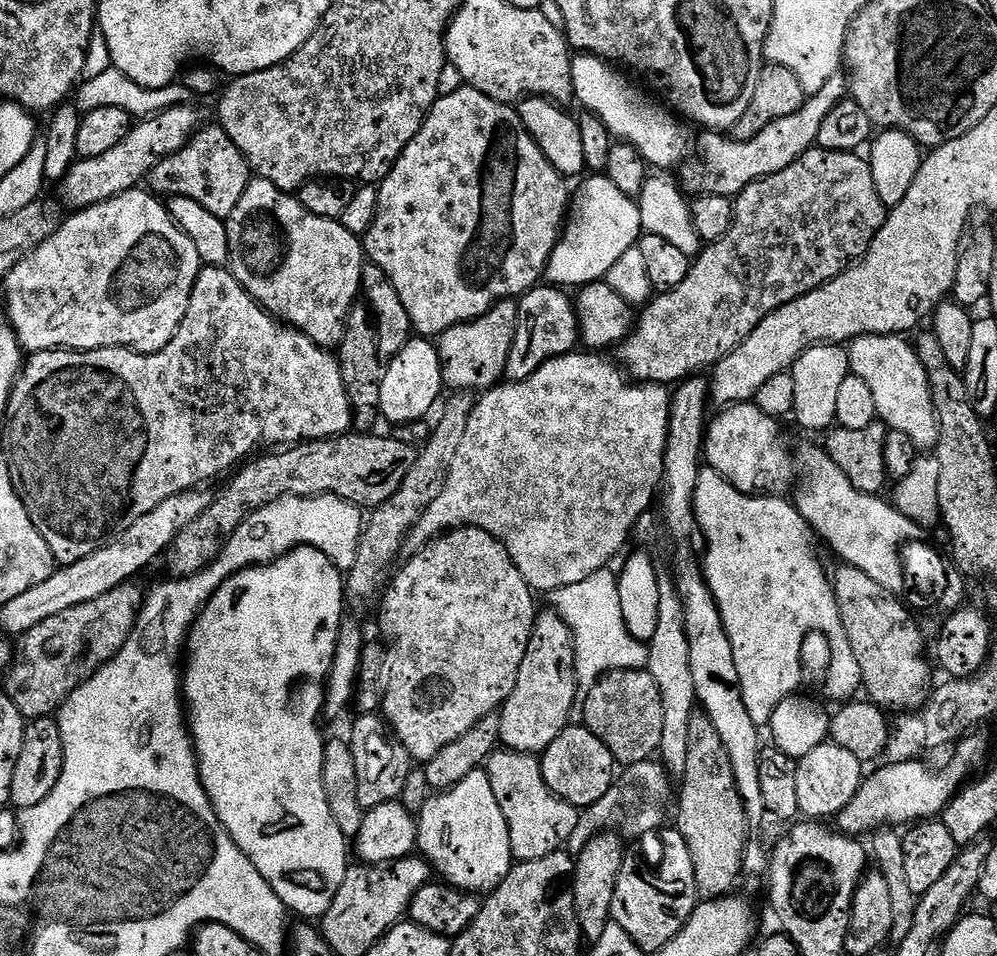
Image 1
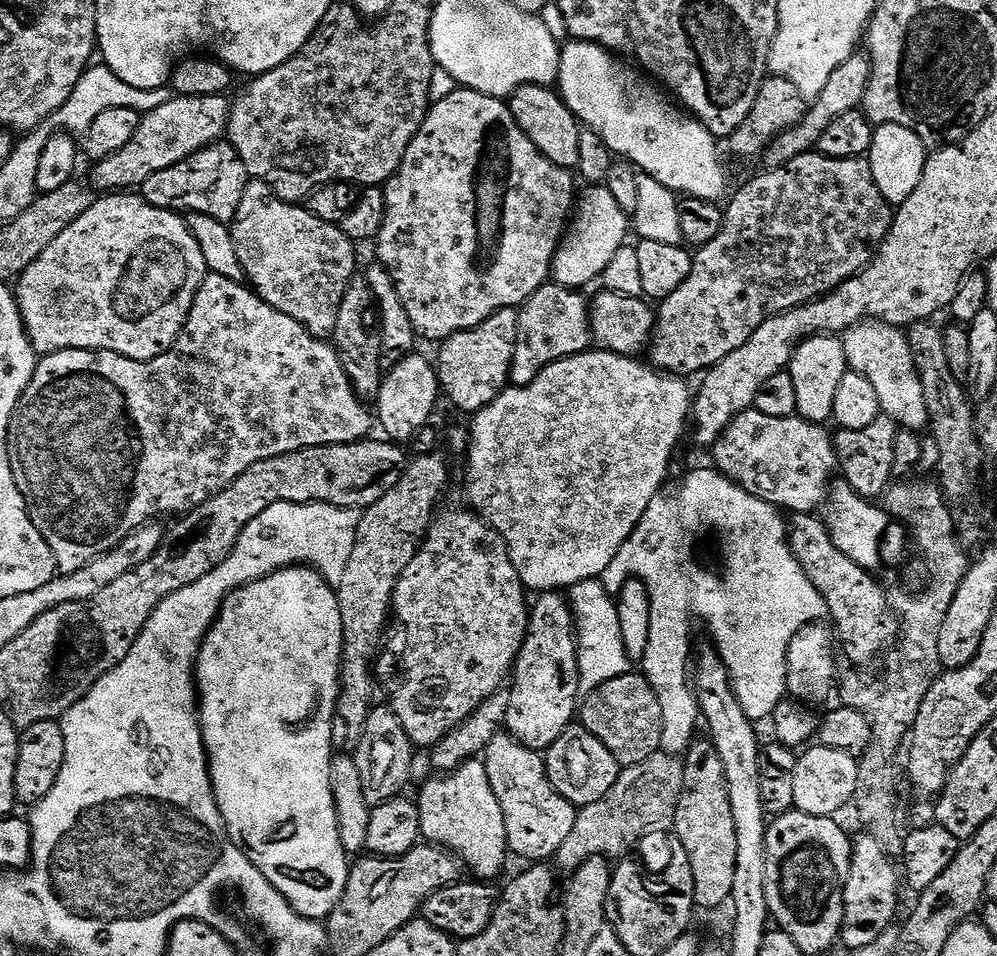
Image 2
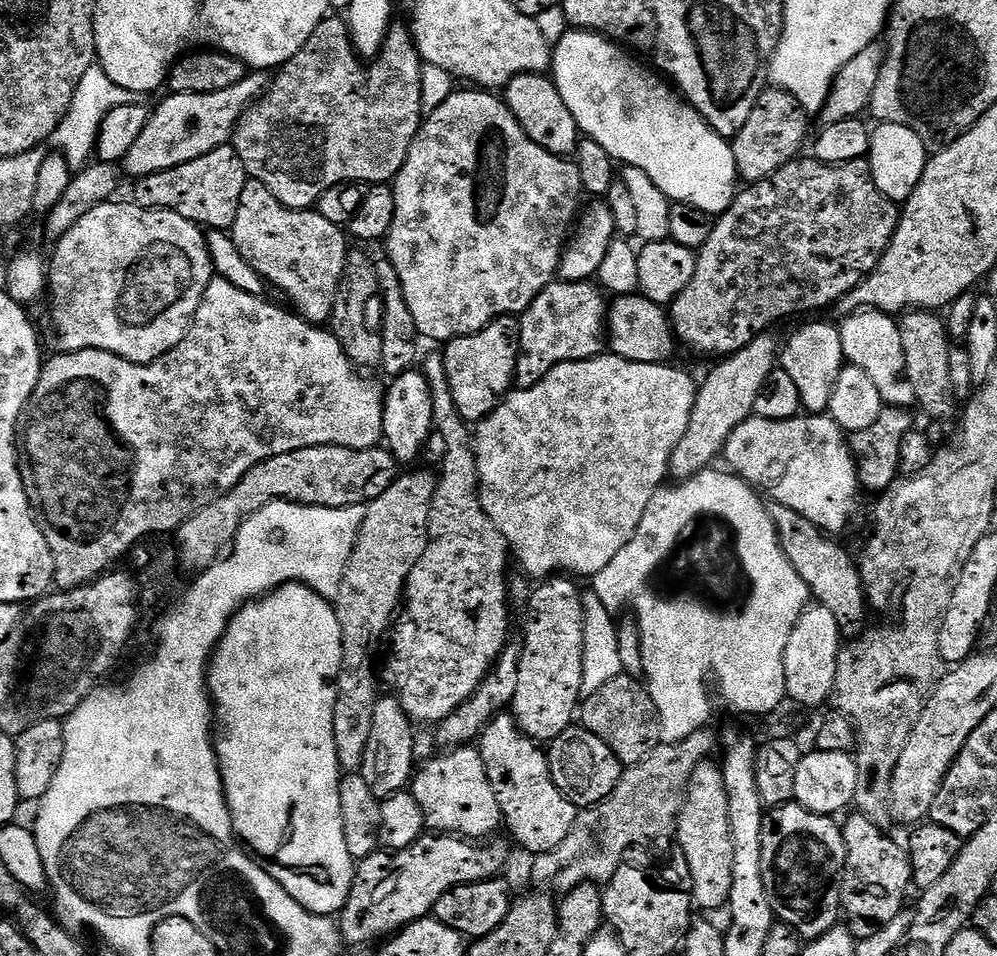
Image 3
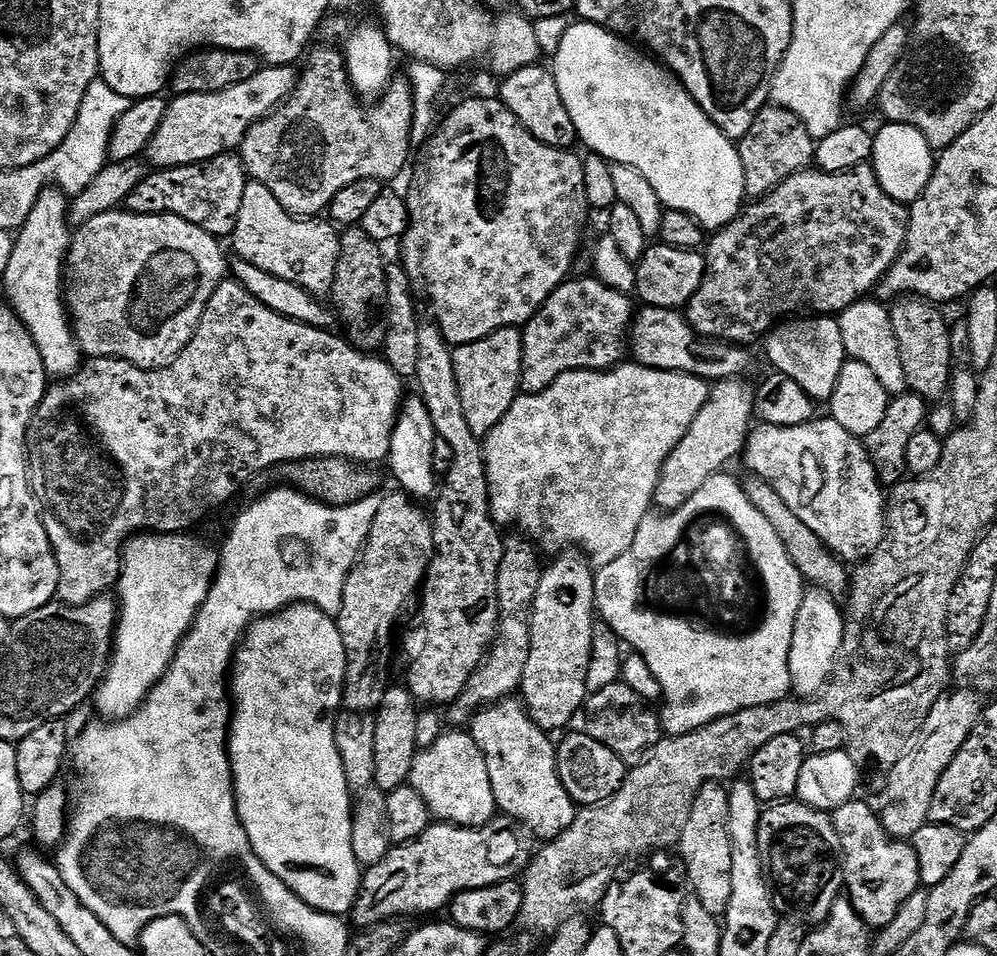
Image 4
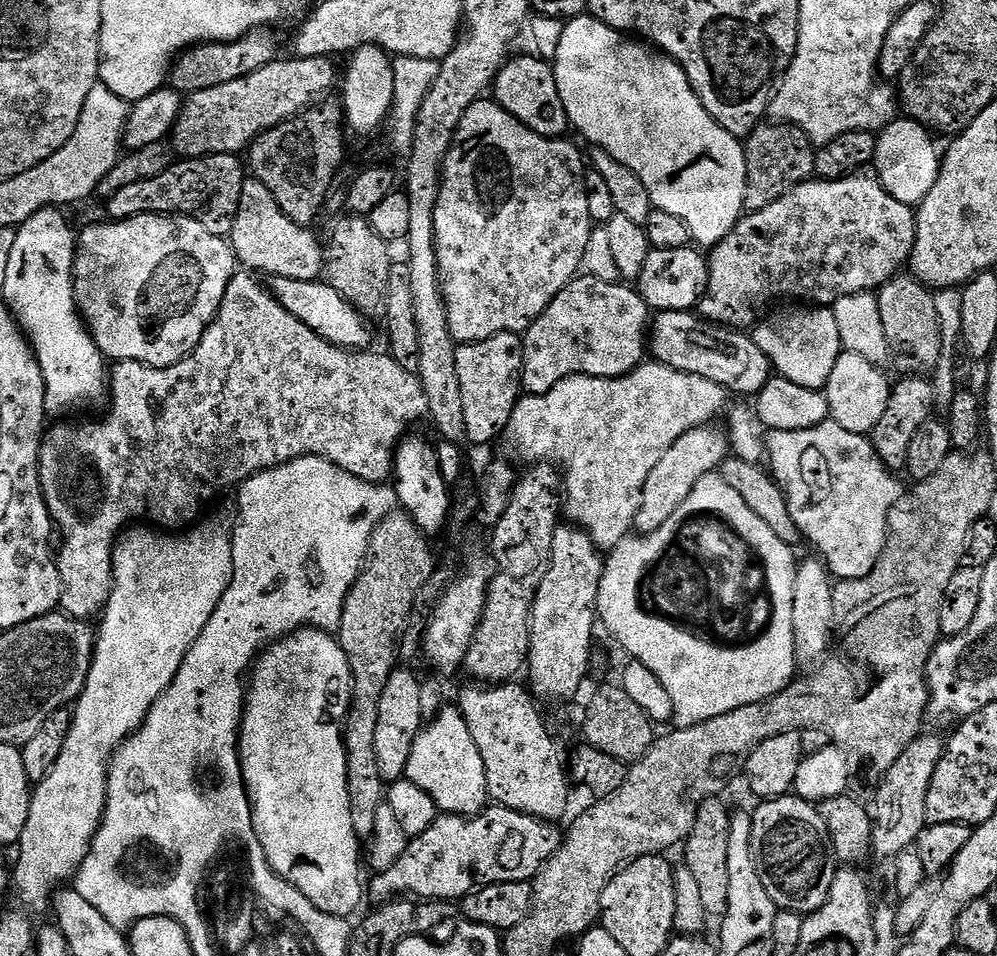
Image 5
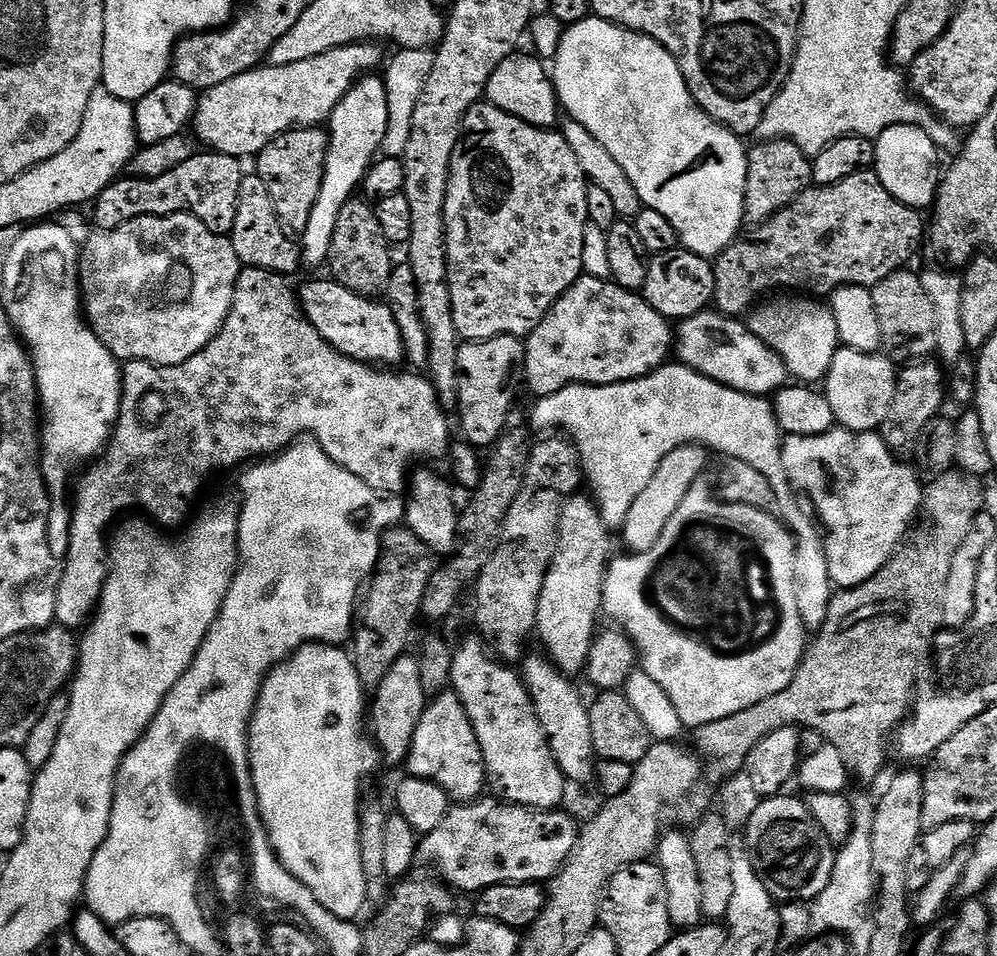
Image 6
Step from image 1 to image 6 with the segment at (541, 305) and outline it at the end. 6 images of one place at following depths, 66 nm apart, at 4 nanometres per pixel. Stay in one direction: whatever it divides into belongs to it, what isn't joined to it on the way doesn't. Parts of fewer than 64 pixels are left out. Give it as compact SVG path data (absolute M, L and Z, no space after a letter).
M581 275L554 302L552 309L526 337L522 380L528 383L533 397L558 394L571 384L617 384L642 378L669 359L674 348L674 328L666 317L651 308L640 292L631 292L612 280Z

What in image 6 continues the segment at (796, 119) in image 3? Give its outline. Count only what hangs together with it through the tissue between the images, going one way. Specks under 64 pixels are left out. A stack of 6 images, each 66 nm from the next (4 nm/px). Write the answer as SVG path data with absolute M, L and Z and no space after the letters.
M765 140L751 145L744 195L744 219L755 226L794 203L807 188L813 187L812 161L793 140Z

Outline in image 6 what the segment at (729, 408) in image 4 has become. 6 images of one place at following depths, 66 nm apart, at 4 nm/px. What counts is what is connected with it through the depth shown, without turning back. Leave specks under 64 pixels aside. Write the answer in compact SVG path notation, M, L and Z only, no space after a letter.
M679 444L662 462L658 462L658 470L654 470L654 478L646 485L646 490L638 494L634 506L630 506L630 514L626 514L626 522L622 529L624 544L629 553L635 554L650 550L658 538L662 538L662 530L666 530L666 522L674 518L674 510L682 506L682 498L694 486L696 480L705 475L704 467L708 464L709 453L698 444Z

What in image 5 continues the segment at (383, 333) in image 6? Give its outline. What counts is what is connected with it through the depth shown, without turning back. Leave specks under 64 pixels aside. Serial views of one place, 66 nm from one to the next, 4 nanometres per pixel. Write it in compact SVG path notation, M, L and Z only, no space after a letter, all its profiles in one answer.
M274 276L270 280L270 291L283 308L294 314L294 318L298 318L298 322L310 326L310 330L314 330L314 334L318 334L326 342L345 350L364 350L371 345L368 344L372 340L372 332L368 329L371 328L369 321L323 279L299 280Z

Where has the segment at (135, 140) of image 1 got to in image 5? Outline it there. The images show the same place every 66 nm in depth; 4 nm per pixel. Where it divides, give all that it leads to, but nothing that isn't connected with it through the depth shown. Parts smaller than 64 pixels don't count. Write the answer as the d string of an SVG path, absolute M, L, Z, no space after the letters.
M301 56L291 59L277 58L272 63L262 66L262 70L246 78L226 82L226 86L214 86L214 90L198 90L191 93L184 101L184 108L180 111L178 122L172 127L170 143L173 149L184 158L243 153L263 132L286 122L291 116L296 116L299 112L313 107L317 102L323 101L327 97L324 95L332 87L334 89L337 87L338 72L336 76L336 68L332 65L335 63L329 57Z

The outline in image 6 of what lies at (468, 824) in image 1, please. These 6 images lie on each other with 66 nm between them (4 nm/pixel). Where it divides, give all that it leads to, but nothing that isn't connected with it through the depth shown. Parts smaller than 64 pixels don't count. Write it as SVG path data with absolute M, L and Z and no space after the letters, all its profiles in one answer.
M449 690L429 699L422 722L418 722L418 730L414 730L406 772L409 776L437 784L447 794L449 801L471 802L481 799L483 792L480 791L486 788L482 750L478 746L474 726L470 726L470 718L455 692Z

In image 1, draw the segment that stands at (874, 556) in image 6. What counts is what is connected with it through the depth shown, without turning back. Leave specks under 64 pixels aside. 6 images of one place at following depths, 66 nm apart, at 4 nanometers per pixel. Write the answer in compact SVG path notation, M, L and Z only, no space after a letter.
M754 402L730 404L721 407L717 412L720 413L717 416L715 413L707 421L704 433L703 459L707 467L747 496L787 497L797 483L798 464L794 459L794 448L788 445L788 440L784 437L783 430L780 429L781 421L763 412Z

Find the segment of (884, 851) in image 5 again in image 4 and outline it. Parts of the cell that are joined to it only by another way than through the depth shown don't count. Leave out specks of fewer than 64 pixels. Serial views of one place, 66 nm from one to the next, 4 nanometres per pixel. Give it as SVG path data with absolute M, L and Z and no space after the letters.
M972 690L955 691L949 691L934 702L926 722L922 722L918 734L914 734L914 738L910 738L910 746L906 746L902 758L898 758L898 766L894 766L894 770L890 770L888 783L882 789L884 805L879 805L878 815L884 829L897 840L907 841L915 832L922 830L924 824L929 823L928 815L930 814L930 802L934 802L934 790L938 790L938 782L942 778L942 774L946 774L946 766L950 766L950 762L954 762L954 754L958 754L958 750L962 750L966 738L970 738L974 726L980 721L981 697Z

